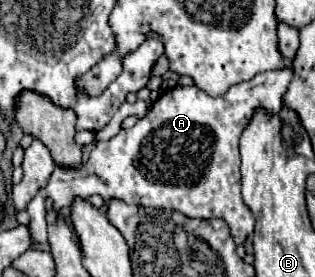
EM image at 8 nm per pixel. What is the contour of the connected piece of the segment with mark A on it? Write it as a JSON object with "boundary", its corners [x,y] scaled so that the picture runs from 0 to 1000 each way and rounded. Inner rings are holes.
{"boundary":[[[924,231],[898,253],[854,253],[803,274],[803,289],[746,303],[727,318],[708,347],[663,347],[638,332],[619,303],[613,310],[556,310],[511,339],[467,412],[435,433],[435,448],[410,469],[384,469],[365,498],[340,513],[308,513],[302,534],[283,556],[283,578],[257,592],[251,606],[213,606],[213,599],[175,599],[149,671],[137,671],[117,708],[86,736],[86,765],[98,780],[92,794],[92,845],[105,874],[149,874],[149,751],[143,729],[162,722],[168,751],[219,744],[238,708],[283,715],[295,700],[327,708],[333,722],[390,722],[403,736],[441,736],[467,751],[511,751],[511,758],[562,758],[594,787],[708,787],[752,881],[784,866],[784,852],[810,823],[803,765],[790,765],[784,736],[765,722],[765,628],[759,628],[759,498],[765,477],[790,455],[790,433],[803,419],[803,397],[841,390],[848,404],[886,404],[892,397],[892,354],[930,282]],[[181,643],[200,657],[213,693],[181,693]]]}

